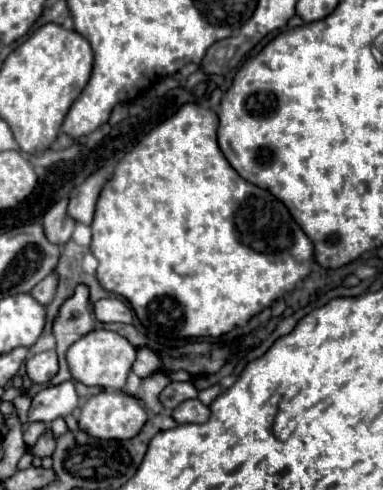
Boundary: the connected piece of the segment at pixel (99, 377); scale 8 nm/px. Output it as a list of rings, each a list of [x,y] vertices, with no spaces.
[[[91,330],[91,334],[85,334],[77,342],[71,344],[67,350],[67,362],[71,376],[85,386],[101,386],[111,390],[121,390],[125,386],[127,374],[135,362],[135,348],[117,332],[111,330]]]

